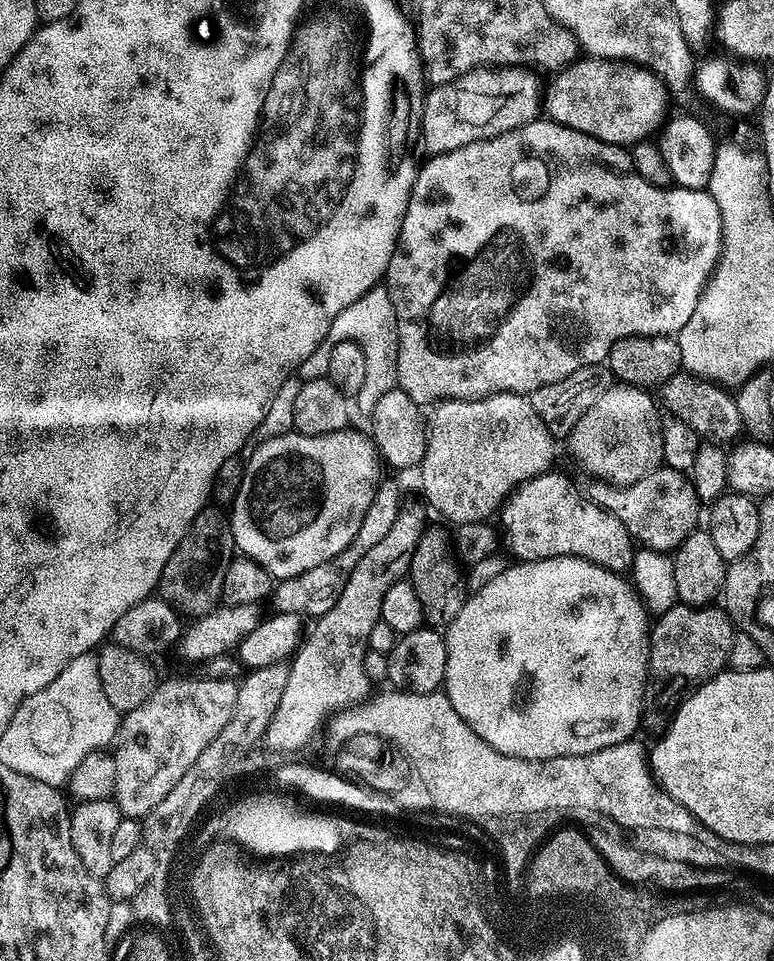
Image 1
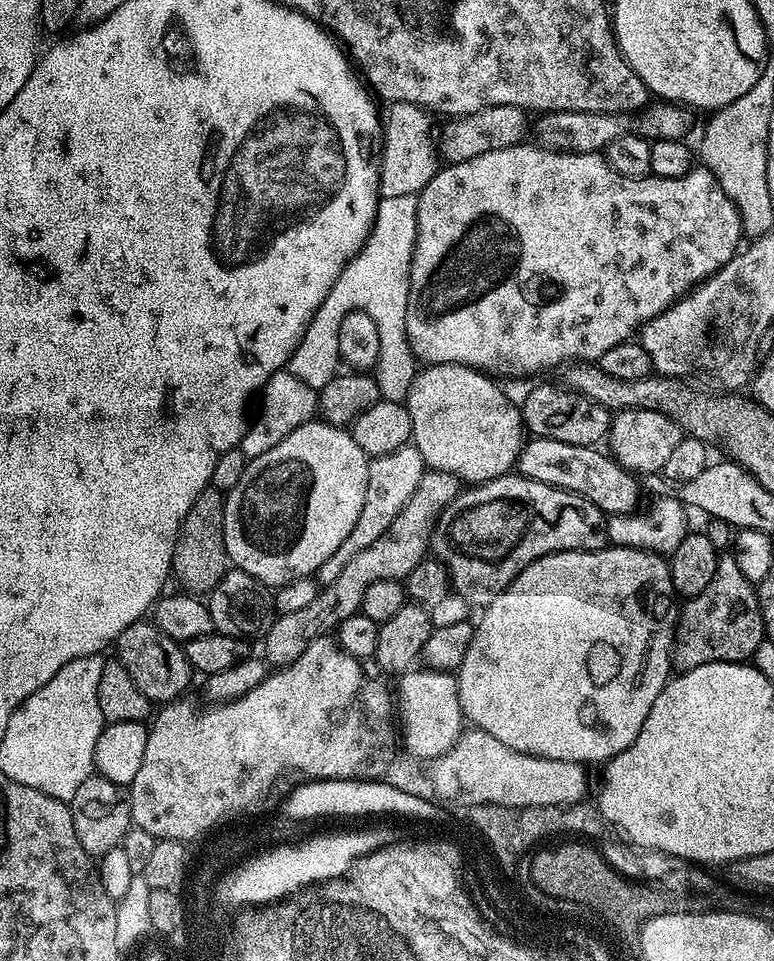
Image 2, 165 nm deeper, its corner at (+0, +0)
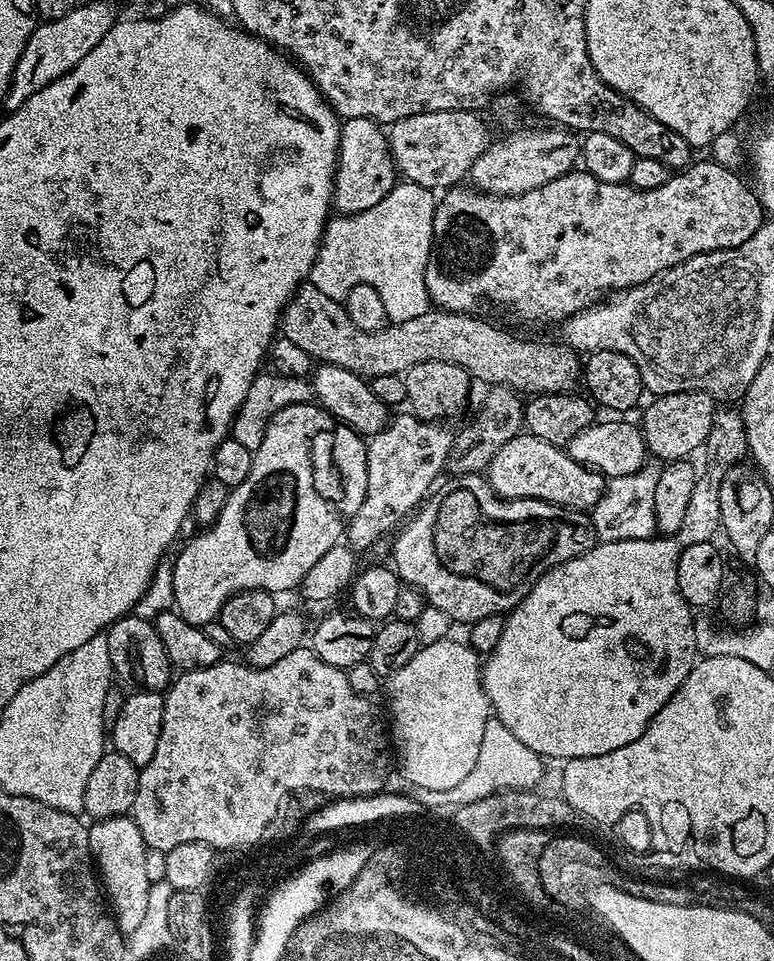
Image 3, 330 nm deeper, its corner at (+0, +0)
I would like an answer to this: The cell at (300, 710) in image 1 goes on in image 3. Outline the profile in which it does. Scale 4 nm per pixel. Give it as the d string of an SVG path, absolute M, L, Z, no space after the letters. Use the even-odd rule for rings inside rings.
M301 646L298 650L294 650L294 654L286 654L286 658L274 662L274 666L266 666L265 668L253 668L247 662L235 664L234 661L228 658L221 659L220 663L214 666L206 666L205 668L195 668L189 672L181 671L179 675L173 679L163 693L164 709L162 710L162 734L158 734L158 750L154 750L154 758L150 758L150 762L146 762L146 766L140 769L140 777L138 778L138 794L134 798L134 806L130 813L132 821L138 826L138 830L142 830L142 838L146 842L148 848L154 850L162 850L169 852L174 850L174 846L182 846L186 842L202 842L208 844L213 850L221 850L220 848L248 848L251 844L256 844L264 836L264 831L272 824L272 819L275 818L276 812L272 808L276 808L283 802L284 796L290 792L296 792L305 788L308 792L321 792L322 795L328 796L324 798L339 798L339 799L354 799L358 796L374 796L385 791L384 783L388 780L388 756L390 760L390 736L386 731L386 724L380 721L380 716L376 713L376 708L372 705L373 701L369 697L362 694L354 694L354 690L348 681L348 673L343 668L335 668L330 666L330 662L322 662L322 658L318 658L311 647Z

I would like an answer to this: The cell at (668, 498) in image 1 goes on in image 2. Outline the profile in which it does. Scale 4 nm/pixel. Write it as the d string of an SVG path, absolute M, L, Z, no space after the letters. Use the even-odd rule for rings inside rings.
M532 438L525 443L520 450L518 461L518 472L521 476L528 477L529 480L537 480L543 484L549 484L555 488L564 488L568 492L576 492L580 496L585 496L594 506L598 506L609 517L626 516L635 513L641 507L640 504L640 484L635 475L627 468L622 467L619 462L613 460L607 451L599 452L599 447L593 446L570 446L570 442L554 442L550 438Z

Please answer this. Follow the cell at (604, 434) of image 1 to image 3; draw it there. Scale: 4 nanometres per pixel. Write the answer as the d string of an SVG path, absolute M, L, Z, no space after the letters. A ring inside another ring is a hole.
M671 392L657 396L651 402L644 417L638 420L638 427L644 433L644 444L653 457L657 456L660 462L683 460L707 445L718 407L717 397L708 392Z

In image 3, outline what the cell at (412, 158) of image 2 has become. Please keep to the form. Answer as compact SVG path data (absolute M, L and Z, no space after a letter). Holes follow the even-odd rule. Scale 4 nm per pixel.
M370 118L344 120L340 125L340 149L336 159L336 177L332 180L332 208L345 216L356 215L381 202L397 183L396 163L392 161L392 151L388 149L385 129Z

